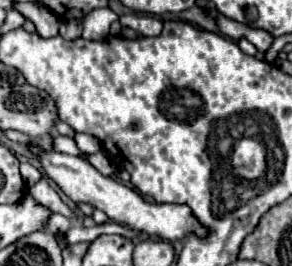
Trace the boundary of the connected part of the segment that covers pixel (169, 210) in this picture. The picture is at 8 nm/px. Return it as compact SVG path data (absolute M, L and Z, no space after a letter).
M28 144L28 150L40 160L44 174L62 188L62 192L76 204L84 202L90 204L92 208L98 208L102 212L106 212L106 216L118 224L128 224L134 230L142 230L150 236L158 236L162 240L168 242L176 242L182 240L186 234L194 232L198 236L204 236L206 230L196 222L196 218L190 214L188 206L178 206L178 204L150 204L146 202L136 190L116 182L110 176L100 174L94 166L90 166L90 162L86 162L86 158L82 156L68 156L68 154L58 154L56 150L44 150L38 144Z

